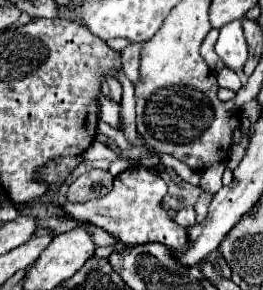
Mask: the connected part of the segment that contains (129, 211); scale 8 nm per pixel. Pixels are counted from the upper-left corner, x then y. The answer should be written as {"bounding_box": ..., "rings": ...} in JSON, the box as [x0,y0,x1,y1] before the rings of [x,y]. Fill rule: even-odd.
{"bounding_box":[62,164,186,248],"rings":[[[134,164],[114,178],[114,188],[106,196],[102,196],[98,200],[82,202],[82,204],[64,202],[62,208],[66,210],[66,214],[70,214],[76,220],[106,228],[106,232],[110,232],[114,238],[118,238],[124,246],[160,242],[168,248],[184,248],[186,246],[186,228],[172,222],[168,212],[164,212],[160,208],[160,202],[166,192],[168,192],[168,186],[162,180],[162,176],[158,176],[156,170]]]}

